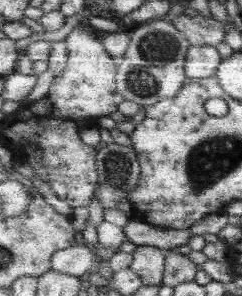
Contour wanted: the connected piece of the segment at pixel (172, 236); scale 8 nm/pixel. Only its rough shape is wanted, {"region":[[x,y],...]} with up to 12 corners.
{"region":[[137,217],[125,231],[137,246],[173,250],[193,237],[189,230],[154,227]]}

